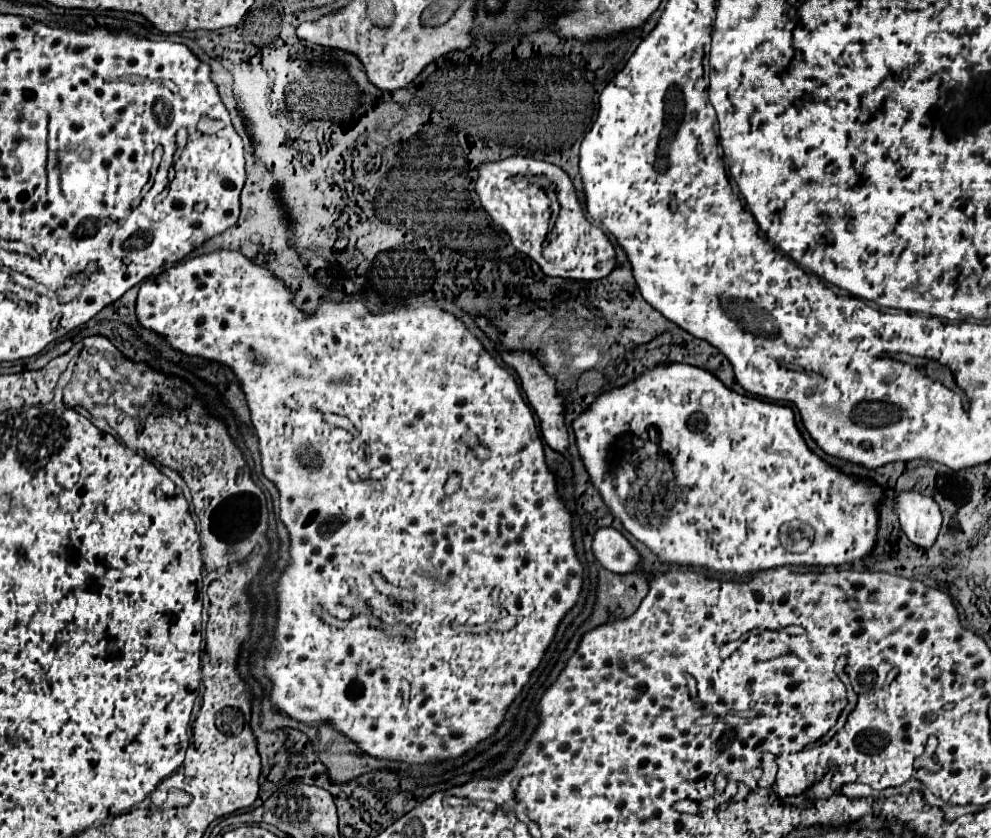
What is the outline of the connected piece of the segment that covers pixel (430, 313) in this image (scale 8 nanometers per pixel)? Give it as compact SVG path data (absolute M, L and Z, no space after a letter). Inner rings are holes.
M236 251L200 255L144 281L138 293L136 313L142 327L164 335L174 349L232 367L246 393L252 423L260 439L262 473L274 481L280 491L280 519L286 523L292 541L292 563L280 577L278 585L274 653L264 663L266 675L274 685L272 703L276 709L312 727L328 721L346 737L356 741L360 751L374 757L402 759L408 763L436 763L458 757L494 733L496 727L504 721L508 705L520 693L530 673L538 667L548 643L554 637L556 625L578 601L582 587L582 563L578 561L572 545L572 517L556 493L556 481L546 467L542 439L538 435L534 415L524 403L514 377L492 359L492 355L464 327L462 321L436 305L424 305L418 309L398 307L390 313L372 315L360 301L322 301L318 311L306 317L292 303L292 297L284 289L282 281ZM450 473L462 475L460 489L454 495L446 495L442 489ZM374 571L380 571L386 577L385 585L378 587L395 587L396 595L415 593L414 602L397 605L392 598L381 594L372 582ZM350 587L352 612L349 616L337 612L336 605L340 605L342 599L350 595ZM508 617L514 617L512 625L506 623Z

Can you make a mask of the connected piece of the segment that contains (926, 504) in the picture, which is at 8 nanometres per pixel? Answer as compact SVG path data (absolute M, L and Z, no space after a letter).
M916 491L896 494L895 511L898 511L902 531L920 547L932 547L942 525L940 509L932 497Z

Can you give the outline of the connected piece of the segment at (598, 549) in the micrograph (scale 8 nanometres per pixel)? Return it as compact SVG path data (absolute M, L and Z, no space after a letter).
M600 527L592 537L592 553L596 561L617 574L627 574L628 571L638 569L640 557L636 549L626 541L626 537L612 529L612 527Z

